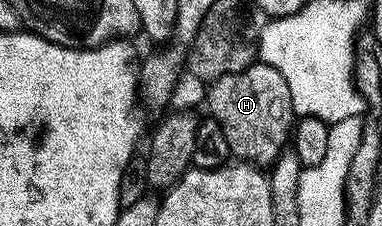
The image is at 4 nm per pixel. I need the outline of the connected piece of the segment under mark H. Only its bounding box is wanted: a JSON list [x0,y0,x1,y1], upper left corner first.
[206,61,293,169]

